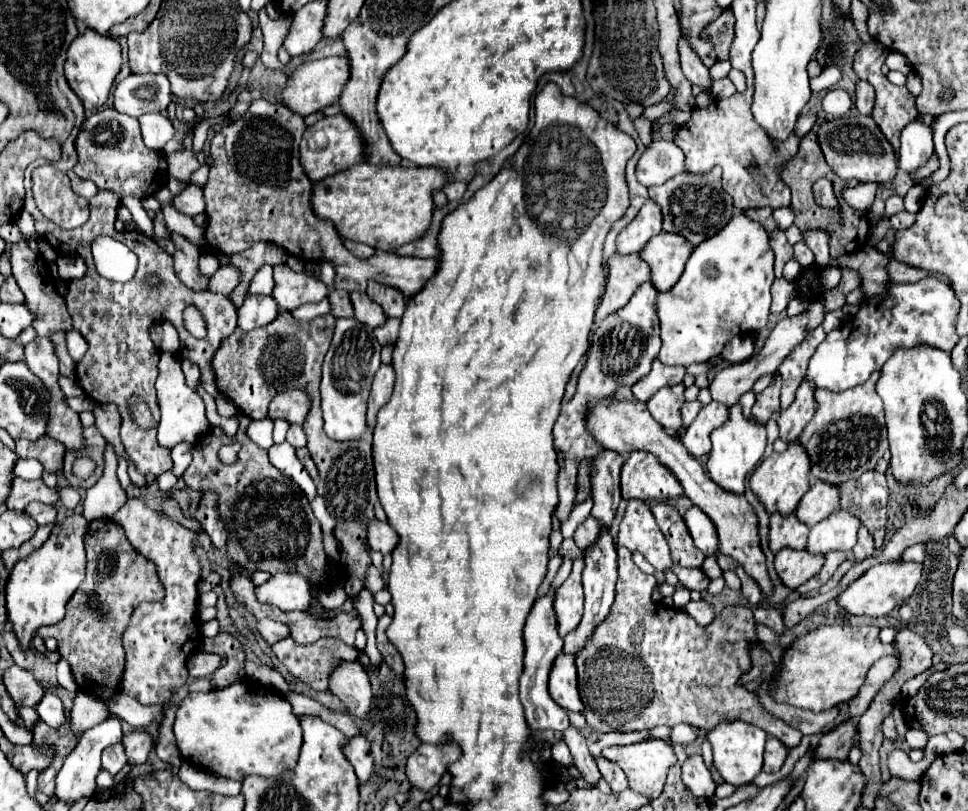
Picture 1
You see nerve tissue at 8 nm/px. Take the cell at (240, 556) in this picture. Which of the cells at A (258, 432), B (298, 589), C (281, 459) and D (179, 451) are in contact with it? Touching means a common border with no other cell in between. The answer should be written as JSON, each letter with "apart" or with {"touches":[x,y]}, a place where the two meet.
{"A":{"touches":[253,440]},"B":{"touches":[296,571]},"C":{"touches":[288,477]},"D":{"touches":[190,463]}}

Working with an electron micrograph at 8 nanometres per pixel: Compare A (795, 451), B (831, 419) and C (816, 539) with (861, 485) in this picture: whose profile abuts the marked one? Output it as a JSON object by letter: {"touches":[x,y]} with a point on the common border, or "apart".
{"A":"apart","B":{"touches":[858,477]},"C":{"touches":[852,514]}}

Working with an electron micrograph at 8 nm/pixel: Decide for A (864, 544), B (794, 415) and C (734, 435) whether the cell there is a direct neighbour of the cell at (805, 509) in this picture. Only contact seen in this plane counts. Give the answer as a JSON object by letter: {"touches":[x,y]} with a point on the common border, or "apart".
{"A":"apart","B":"apart","C":"apart"}

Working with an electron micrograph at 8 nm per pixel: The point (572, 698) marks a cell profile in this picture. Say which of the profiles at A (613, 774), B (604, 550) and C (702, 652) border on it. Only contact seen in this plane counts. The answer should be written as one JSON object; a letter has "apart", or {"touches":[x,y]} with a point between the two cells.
{"A":"apart","B":{"touches":[566,653]},"C":{"touches":[578,684]}}

